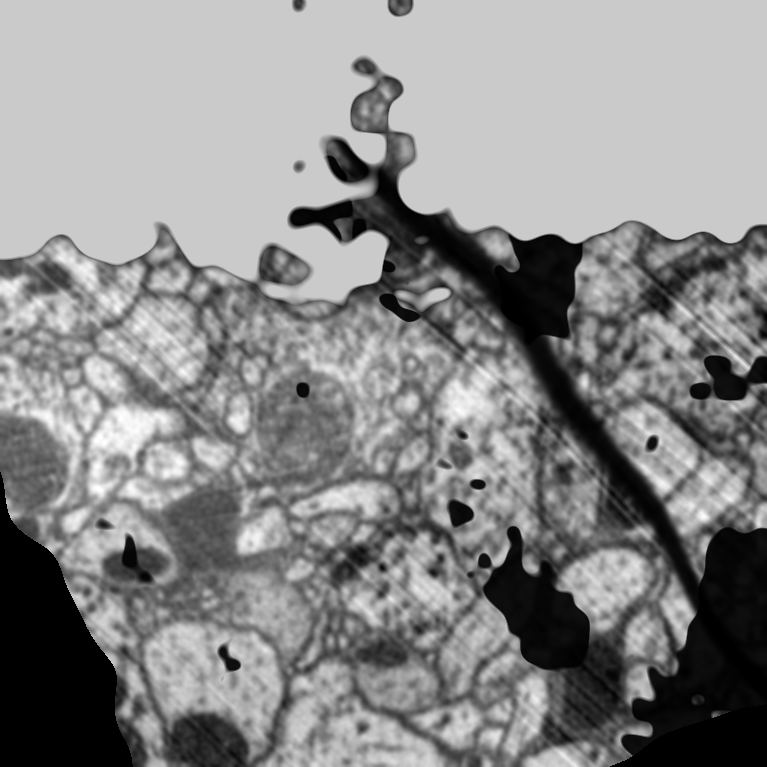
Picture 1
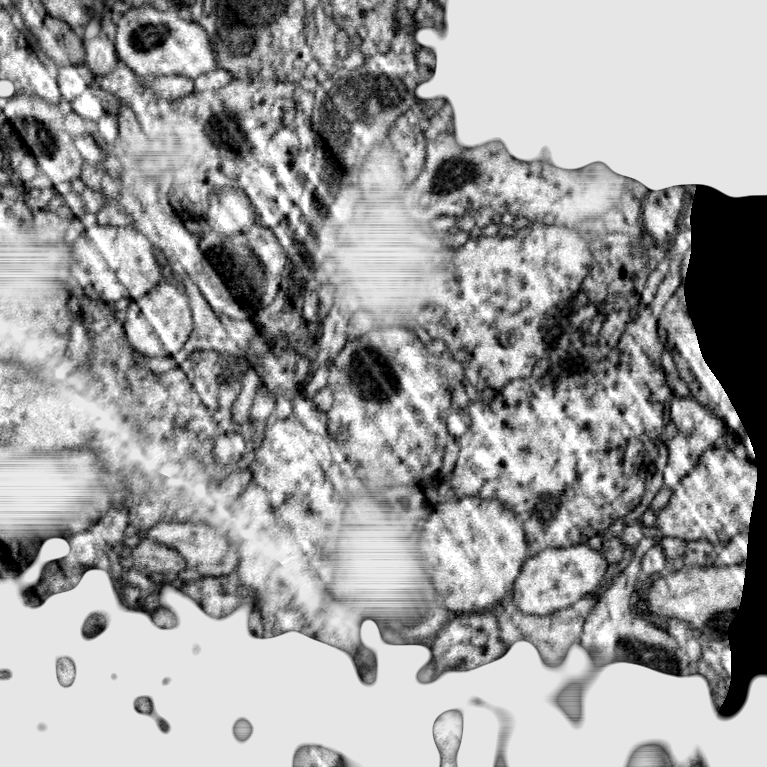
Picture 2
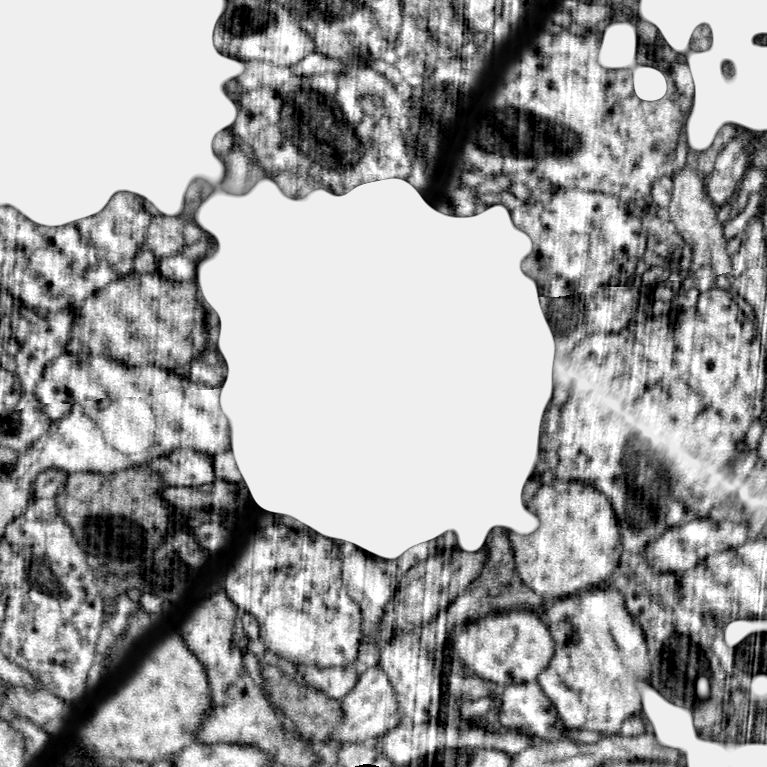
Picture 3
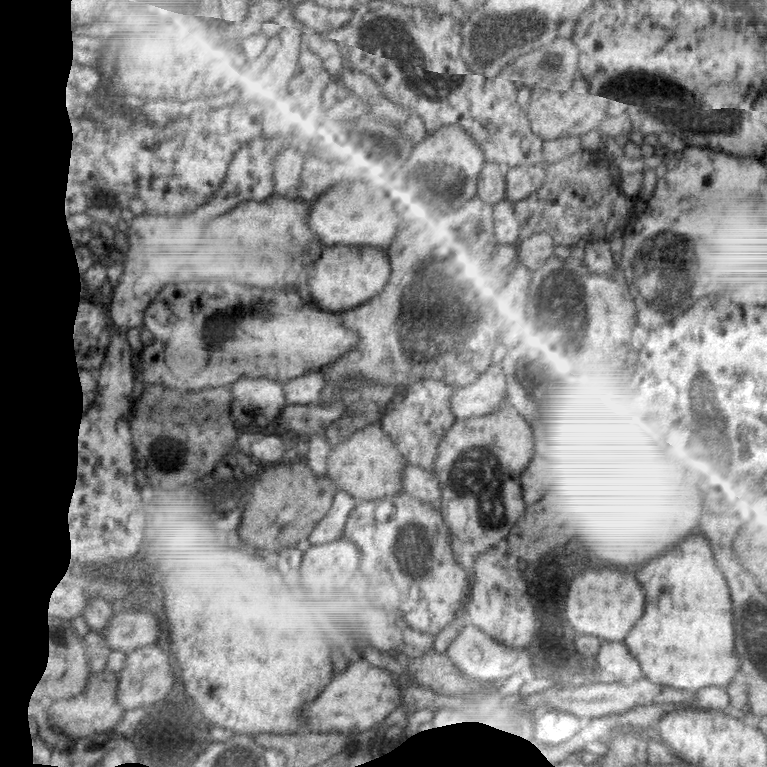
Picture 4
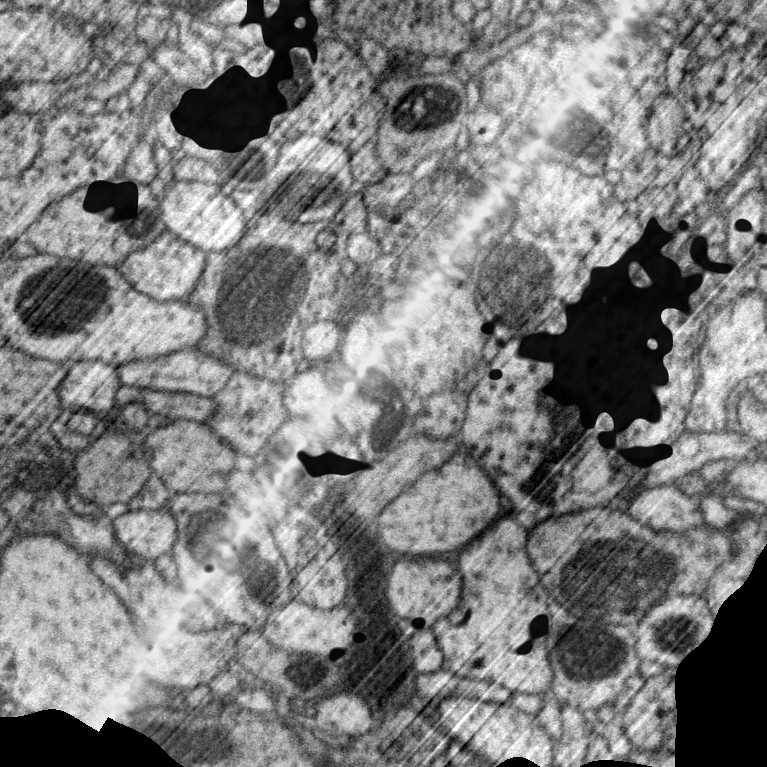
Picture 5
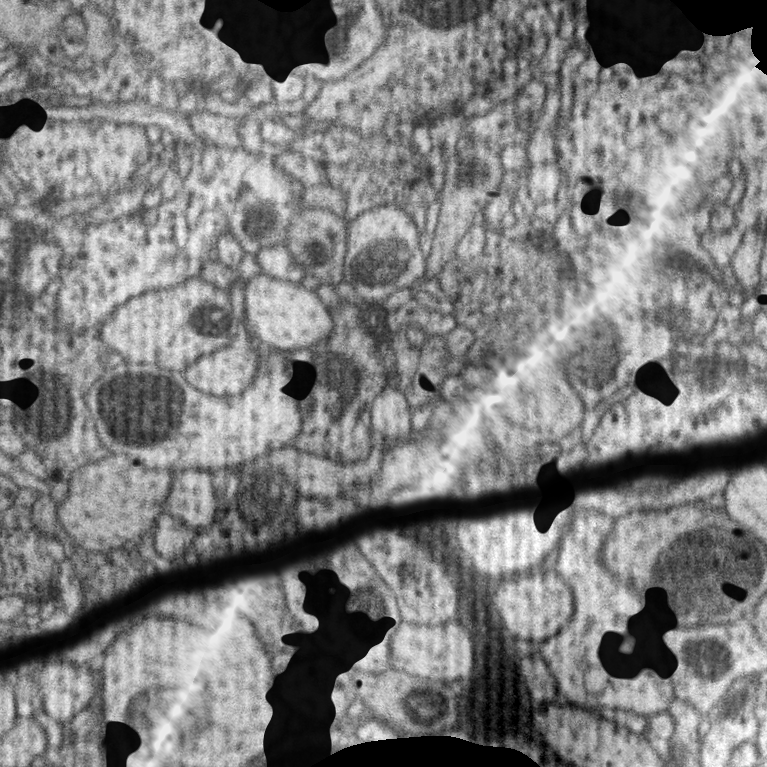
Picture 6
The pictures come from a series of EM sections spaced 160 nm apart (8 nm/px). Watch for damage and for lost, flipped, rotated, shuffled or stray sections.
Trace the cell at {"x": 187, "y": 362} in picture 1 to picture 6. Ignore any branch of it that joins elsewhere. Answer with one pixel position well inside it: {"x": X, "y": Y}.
{"x": 170, "y": 329}

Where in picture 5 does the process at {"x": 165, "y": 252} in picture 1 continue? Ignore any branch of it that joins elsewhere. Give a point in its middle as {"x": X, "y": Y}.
{"x": 141, "y": 167}

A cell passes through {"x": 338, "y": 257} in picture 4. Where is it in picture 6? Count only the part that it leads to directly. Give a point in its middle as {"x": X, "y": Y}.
{"x": 230, "y": 371}

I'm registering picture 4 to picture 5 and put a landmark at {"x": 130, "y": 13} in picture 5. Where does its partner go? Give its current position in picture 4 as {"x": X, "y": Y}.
{"x": 227, "y": 10}

